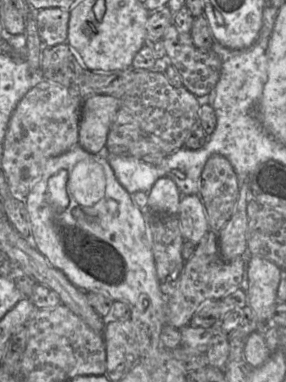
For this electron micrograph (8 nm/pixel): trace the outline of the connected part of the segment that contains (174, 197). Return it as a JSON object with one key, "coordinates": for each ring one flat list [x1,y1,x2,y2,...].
{"coordinates":[[159,178,148,192,149,210,178,217,179,203,182,194,176,183,168,178]]}

